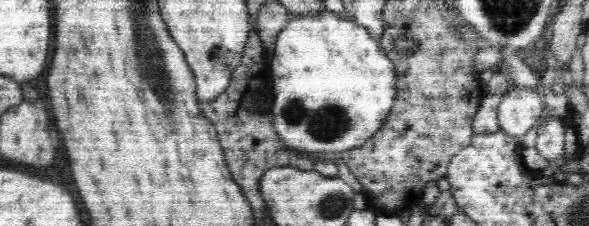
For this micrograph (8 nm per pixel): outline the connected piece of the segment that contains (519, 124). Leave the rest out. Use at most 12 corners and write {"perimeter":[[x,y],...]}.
{"perimeter":[[511,87],[498,105],[500,131],[518,139],[538,127],[541,90]]}

